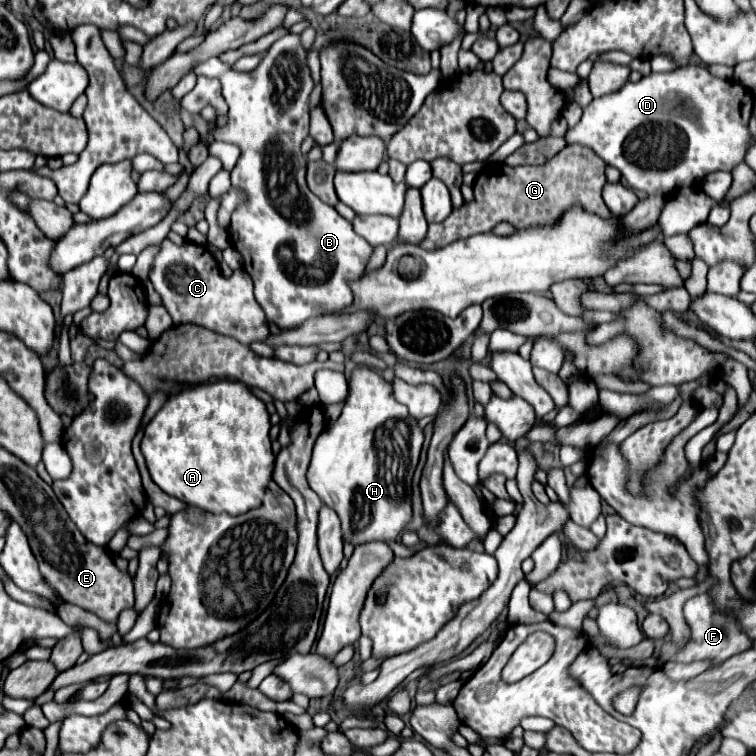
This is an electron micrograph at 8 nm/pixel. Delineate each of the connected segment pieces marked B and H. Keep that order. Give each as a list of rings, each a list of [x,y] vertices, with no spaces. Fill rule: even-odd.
[[[286,34],[284,38],[280,38],[278,42],[274,42],[274,44],[268,48],[268,54],[264,54],[264,58],[262,58],[262,62],[258,64],[258,68],[252,70],[252,72],[248,72],[248,74],[242,74],[242,72],[232,70],[228,64],[220,62],[218,58],[210,58],[210,60],[200,63],[195,68],[197,75],[208,76],[208,78],[218,78],[218,80],[222,82],[222,95],[228,108],[230,108],[230,110],[228,110],[228,122],[226,122],[224,128],[214,130],[212,136],[214,136],[214,140],[230,142],[230,144],[234,144],[234,146],[240,148],[240,158],[238,158],[238,162],[236,162],[236,166],[234,166],[234,170],[232,170],[232,188],[246,194],[246,202],[238,204],[236,210],[232,212],[232,220],[230,220],[228,232],[230,232],[230,238],[232,238],[232,246],[244,256],[244,264],[242,264],[242,266],[244,266],[244,270],[250,274],[250,278],[252,278],[252,282],[254,282],[254,296],[256,296],[258,304],[262,306],[266,318],[272,320],[274,324],[278,324],[280,328],[292,328],[292,326],[302,324],[302,322],[308,320],[310,316],[330,314],[330,312],[336,312],[336,310],[342,310],[342,308],[350,306],[354,296],[352,296],[352,290],[348,288],[346,282],[348,282],[348,280],[358,280],[358,278],[364,274],[366,262],[368,262],[368,258],[370,258],[370,254],[372,254],[372,246],[370,246],[362,236],[358,236],[358,234],[354,232],[352,224],[350,224],[348,220],[344,220],[332,206],[324,204],[318,196],[314,196],[314,194],[306,188],[306,156],[300,152],[300,146],[302,146],[304,138],[308,136],[308,100],[310,100],[310,92],[312,92],[312,88],[314,88],[314,80],[312,80],[312,76],[310,76],[310,68],[308,68],[308,64],[306,64],[306,58],[308,58],[308,50],[302,46],[300,34]],[[290,194],[302,194],[302,198],[304,198],[304,202],[306,202],[306,208],[308,208],[308,210],[306,210],[306,216],[304,216],[302,220],[296,220],[296,216],[294,216],[294,210],[292,210],[294,204],[290,204]]]
[[[356,368],[350,380],[350,392],[340,418],[326,426],[314,444],[312,460],[308,466],[310,488],[332,508],[342,520],[342,540],[348,544],[360,542],[396,542],[402,530],[412,520],[412,476],[420,460],[424,432],[408,418],[408,410],[392,398],[392,386],[374,370]]]

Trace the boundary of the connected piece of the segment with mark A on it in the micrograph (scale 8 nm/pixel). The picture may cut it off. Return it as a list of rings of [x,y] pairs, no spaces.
[[[222,380],[170,396],[146,426],[140,446],[152,480],[166,494],[212,514],[228,512],[236,516],[258,508],[268,484],[272,482],[272,464],[276,464],[276,454],[272,452],[270,428],[270,414],[264,402],[244,384]]]

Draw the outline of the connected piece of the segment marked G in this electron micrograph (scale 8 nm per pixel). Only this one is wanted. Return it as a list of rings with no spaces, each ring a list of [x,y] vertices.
[[[572,144],[560,150],[548,164],[540,166],[506,166],[498,162],[488,162],[476,176],[474,182],[474,202],[464,204],[454,210],[444,222],[430,224],[426,238],[420,242],[422,248],[434,250],[448,246],[456,240],[470,238],[474,234],[490,232],[498,222],[506,220],[514,224],[516,230],[526,228],[530,224],[546,224],[554,222],[562,216],[562,212],[572,204],[582,204],[588,212],[596,212],[600,216],[608,216],[610,210],[602,200],[602,186],[606,184],[604,160],[596,156],[584,144]]]

